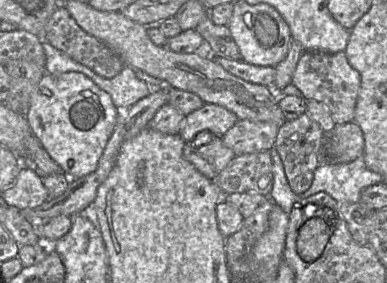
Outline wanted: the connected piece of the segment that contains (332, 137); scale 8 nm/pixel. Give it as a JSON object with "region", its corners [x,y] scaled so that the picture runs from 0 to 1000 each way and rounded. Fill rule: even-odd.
{"region":[[[910,428],[866,442],[863,456],[840,473],[835,505],[835,569],[863,580],[902,576],[941,544],[941,481],[930,445]]]}

